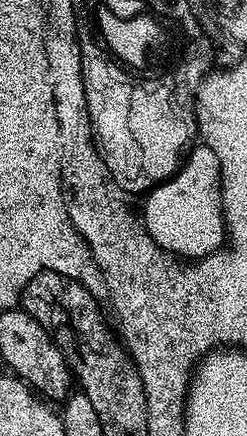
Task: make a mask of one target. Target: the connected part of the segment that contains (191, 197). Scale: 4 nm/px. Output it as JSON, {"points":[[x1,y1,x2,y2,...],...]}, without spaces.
{"points":[[199,144,194,153,194,162,189,162,186,167,188,178,163,182,145,195,142,223,162,249,189,260,219,250,225,243,226,229,218,156,209,147]]}

